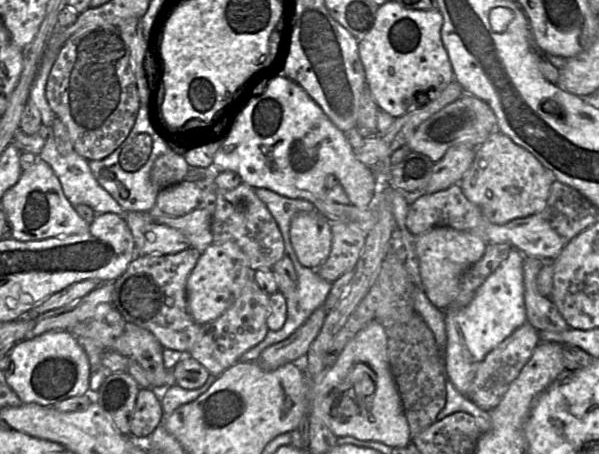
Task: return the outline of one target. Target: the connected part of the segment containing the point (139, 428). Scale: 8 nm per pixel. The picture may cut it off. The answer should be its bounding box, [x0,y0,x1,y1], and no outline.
[130,389,163,437]

